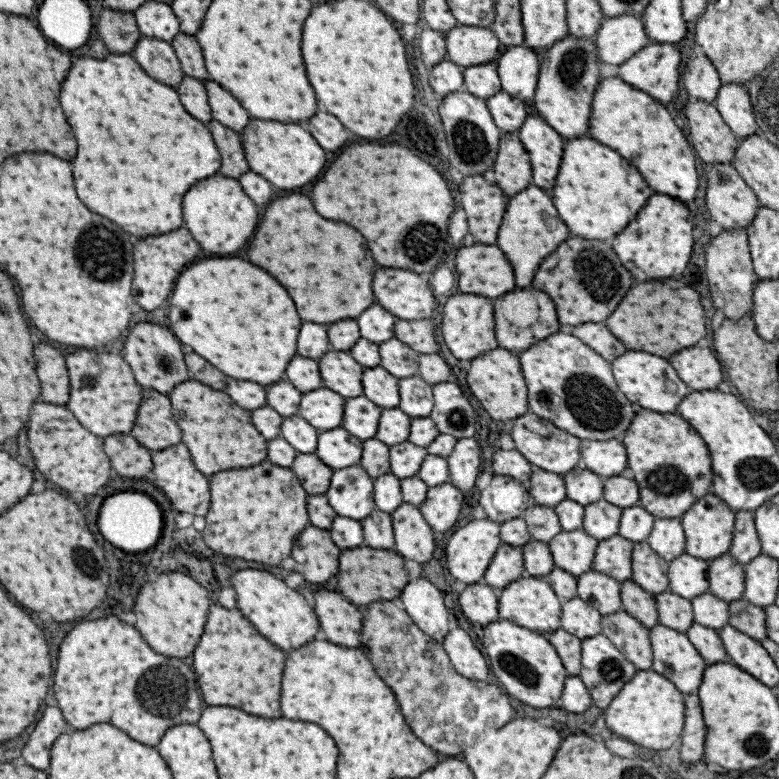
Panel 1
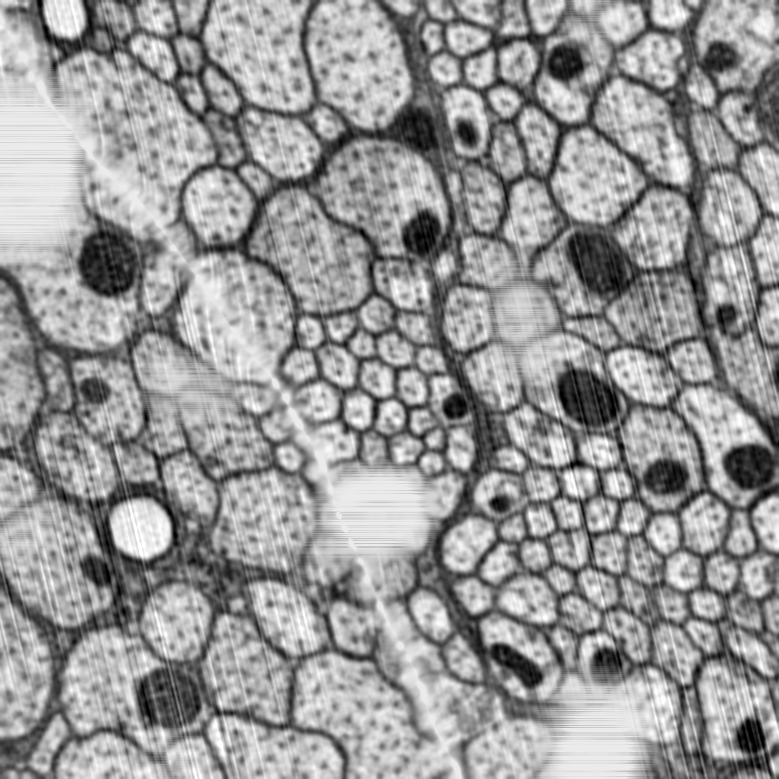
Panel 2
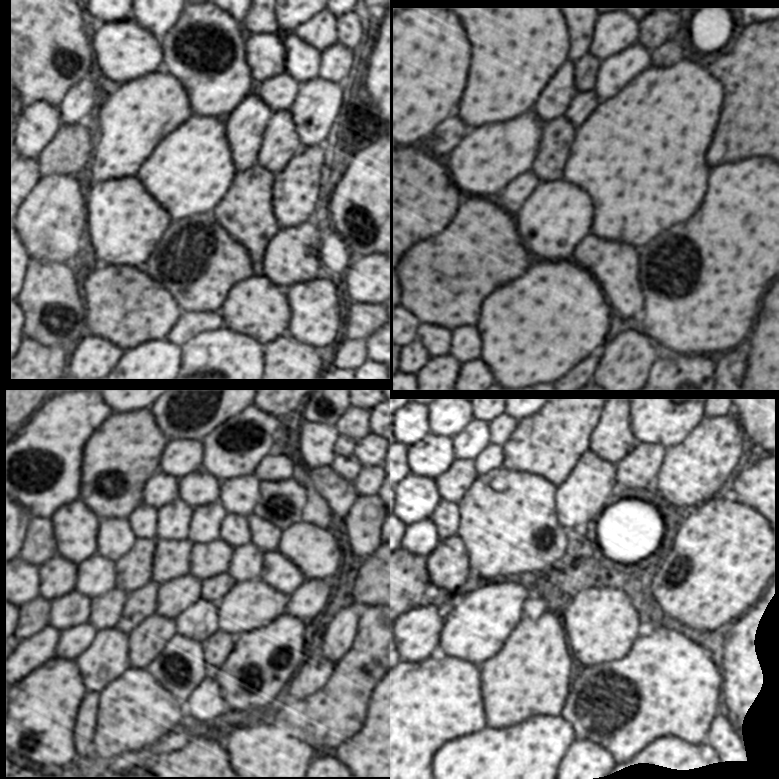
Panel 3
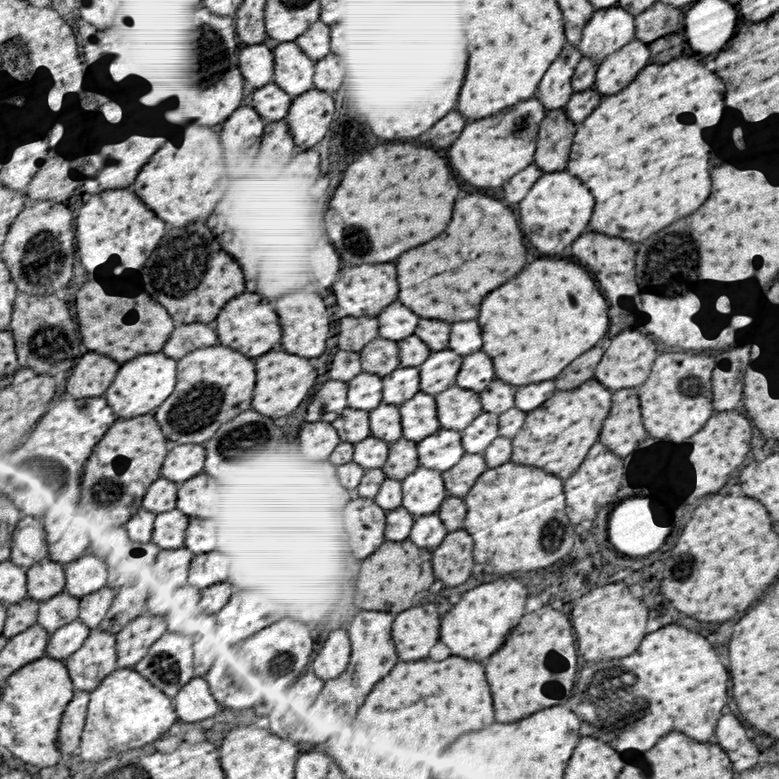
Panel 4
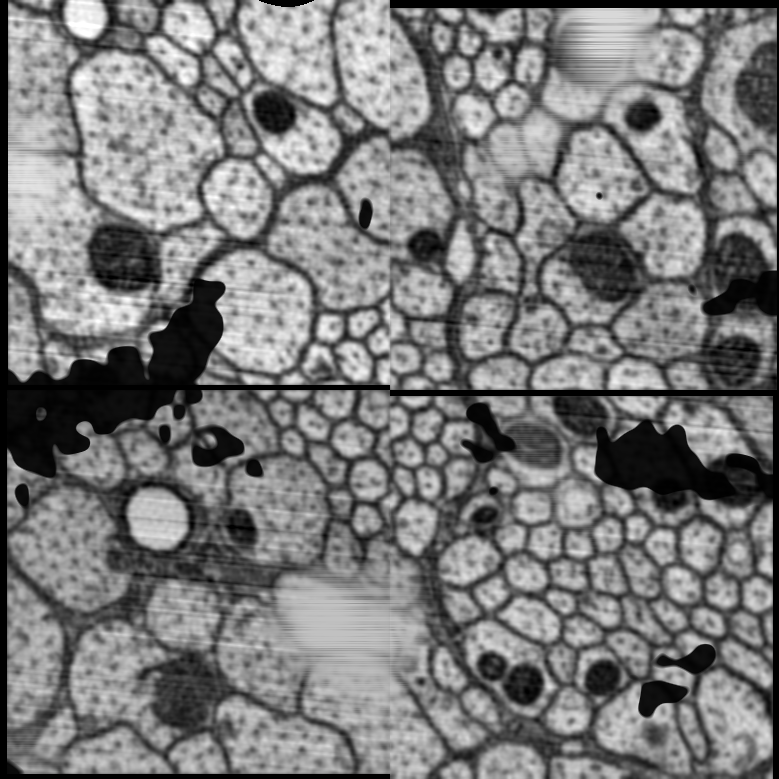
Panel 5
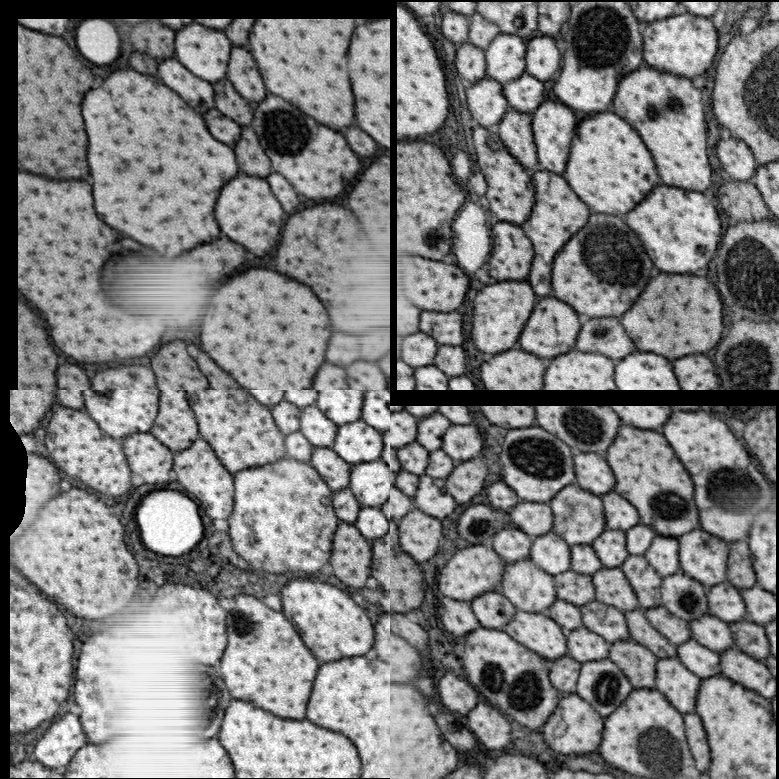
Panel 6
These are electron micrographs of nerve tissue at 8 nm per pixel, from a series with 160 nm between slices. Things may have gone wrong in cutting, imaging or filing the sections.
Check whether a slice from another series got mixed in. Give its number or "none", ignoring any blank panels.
none

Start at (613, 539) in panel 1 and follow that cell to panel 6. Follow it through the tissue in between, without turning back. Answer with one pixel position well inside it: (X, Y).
(609, 587)

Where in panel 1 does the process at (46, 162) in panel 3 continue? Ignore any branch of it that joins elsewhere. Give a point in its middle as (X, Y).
(709, 136)

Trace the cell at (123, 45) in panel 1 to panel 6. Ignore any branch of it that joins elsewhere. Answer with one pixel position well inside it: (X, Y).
(154, 37)

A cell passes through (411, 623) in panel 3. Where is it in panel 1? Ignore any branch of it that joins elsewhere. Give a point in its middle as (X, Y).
(342, 623)

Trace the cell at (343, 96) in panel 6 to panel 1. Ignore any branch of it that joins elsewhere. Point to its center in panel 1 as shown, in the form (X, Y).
(251, 38)

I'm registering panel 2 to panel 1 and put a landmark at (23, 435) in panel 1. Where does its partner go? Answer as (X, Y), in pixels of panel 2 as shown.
(27, 442)

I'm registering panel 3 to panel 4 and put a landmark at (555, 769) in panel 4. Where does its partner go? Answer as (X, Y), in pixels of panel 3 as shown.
(546, 774)

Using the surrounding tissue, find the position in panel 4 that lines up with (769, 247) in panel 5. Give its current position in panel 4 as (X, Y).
(12, 244)

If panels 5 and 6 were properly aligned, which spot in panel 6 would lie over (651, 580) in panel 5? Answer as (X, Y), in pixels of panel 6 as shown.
(654, 590)

